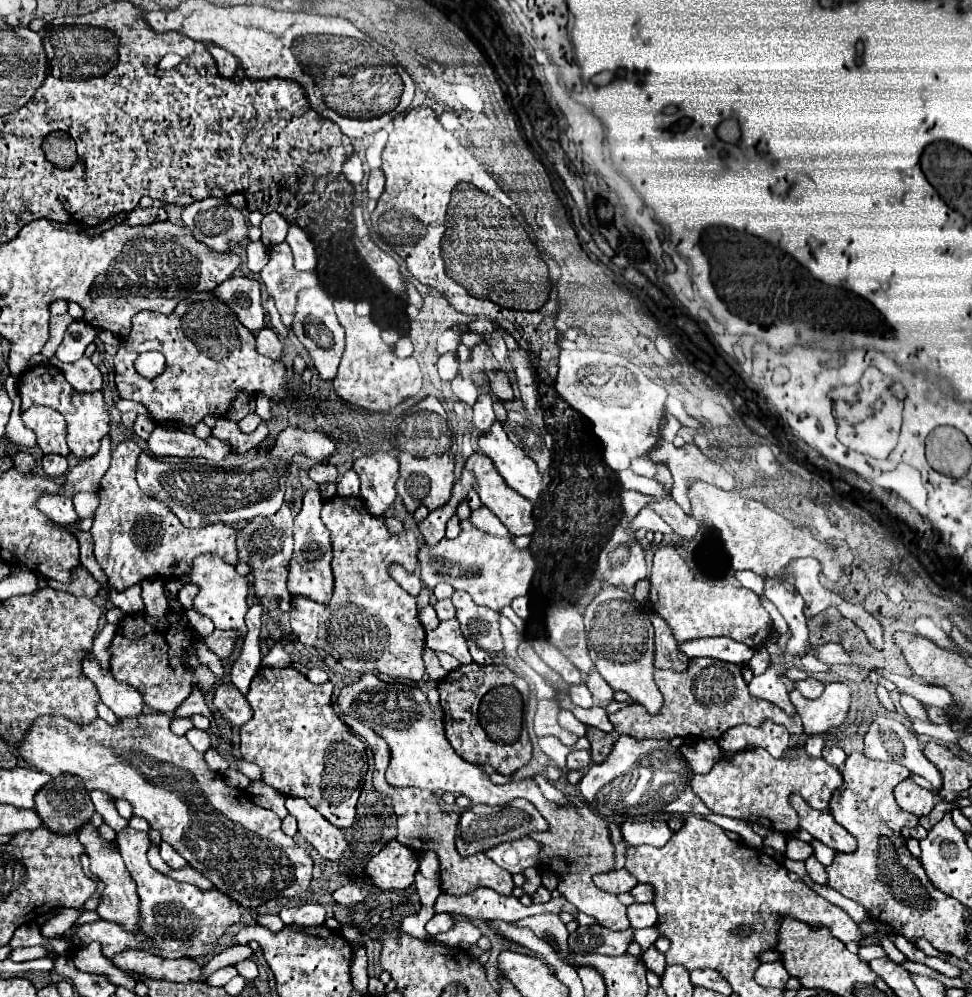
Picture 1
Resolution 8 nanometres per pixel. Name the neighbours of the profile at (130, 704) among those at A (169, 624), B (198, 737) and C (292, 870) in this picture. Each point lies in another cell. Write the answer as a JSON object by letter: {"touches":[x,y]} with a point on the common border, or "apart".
{"A":{"touches":[129,684]},"B":"apart","C":{"touches":[130,716]}}

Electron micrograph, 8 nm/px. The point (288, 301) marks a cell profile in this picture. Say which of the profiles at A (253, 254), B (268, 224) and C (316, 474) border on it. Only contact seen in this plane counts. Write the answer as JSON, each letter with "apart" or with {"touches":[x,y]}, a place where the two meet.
{"A":{"touches":[266,262]},"B":{"touches":[277,243]},"C":"apart"}

